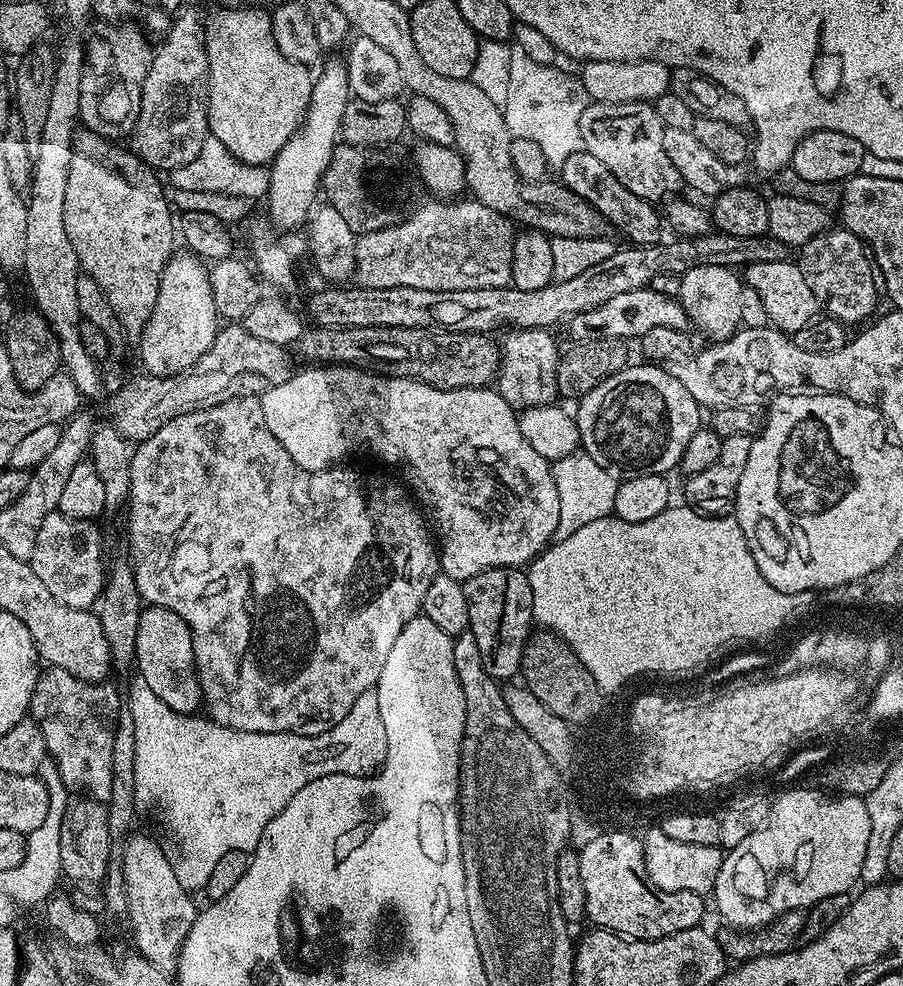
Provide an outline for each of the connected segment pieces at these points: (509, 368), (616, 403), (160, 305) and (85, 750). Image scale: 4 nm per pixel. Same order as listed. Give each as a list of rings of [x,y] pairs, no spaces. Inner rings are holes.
[[[512,328],[499,341],[500,371],[494,387],[511,408],[523,410],[553,403],[557,399],[556,371],[562,355],[553,333],[547,328]]]
[[[656,362],[643,363],[633,363],[594,386],[594,390],[590,390],[585,396],[579,397],[575,405],[577,408],[574,408],[574,419],[580,431],[583,451],[588,452],[594,462],[613,470],[625,468],[625,473],[628,474],[664,476],[671,468],[675,469],[679,465],[690,438],[694,438],[694,434],[702,426],[702,409],[694,402],[694,398],[690,398],[690,390],[682,386],[680,379],[664,369],[667,367]]]
[[[195,254],[173,255],[165,266],[158,286],[157,304],[149,321],[146,322],[143,335],[138,339],[140,360],[144,363],[143,371],[150,376],[177,376],[179,372],[187,372],[210,350],[218,331],[218,317],[214,306],[214,290],[210,288],[208,277],[210,268],[205,261]]]
[[[45,667],[37,675],[34,694],[30,698],[30,716],[42,730],[42,738],[48,747],[48,756],[56,763],[56,772],[60,780],[68,788],[85,788],[87,795],[94,800],[109,801],[111,783],[114,777],[112,755],[114,754],[114,738],[117,712],[122,707],[122,696],[111,688],[108,682],[83,680],[70,670]]]

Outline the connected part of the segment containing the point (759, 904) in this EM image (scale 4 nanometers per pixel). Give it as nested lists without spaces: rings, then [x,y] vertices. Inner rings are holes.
[[[789,787],[772,800],[766,822],[750,838],[727,849],[718,870],[714,889],[716,908],[732,930],[759,930],[773,924],[778,917],[795,908],[805,910],[822,898],[834,894],[851,893],[858,884],[862,866],[866,862],[866,845],[870,843],[870,810],[860,800],[832,800],[816,796],[816,792],[798,792]]]

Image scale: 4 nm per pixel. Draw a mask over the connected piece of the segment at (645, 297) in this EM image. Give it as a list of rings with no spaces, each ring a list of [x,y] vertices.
[[[650,286],[629,290],[626,294],[617,294],[615,298],[610,298],[610,302],[602,302],[602,306],[598,306],[594,310],[579,312],[576,316],[571,317],[566,324],[569,334],[573,336],[571,339],[576,342],[582,340],[632,342],[645,336],[648,331],[654,330],[657,326],[688,332],[690,321],[677,297],[658,294],[658,290],[654,290]]]

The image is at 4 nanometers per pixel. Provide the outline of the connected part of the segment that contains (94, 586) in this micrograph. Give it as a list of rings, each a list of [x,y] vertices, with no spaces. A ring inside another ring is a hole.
[[[54,511],[42,530],[38,530],[38,542],[34,542],[34,554],[30,561],[38,579],[66,606],[91,609],[104,591],[106,561],[104,562],[104,540],[100,537],[99,523],[91,520],[74,521],[60,511]]]

